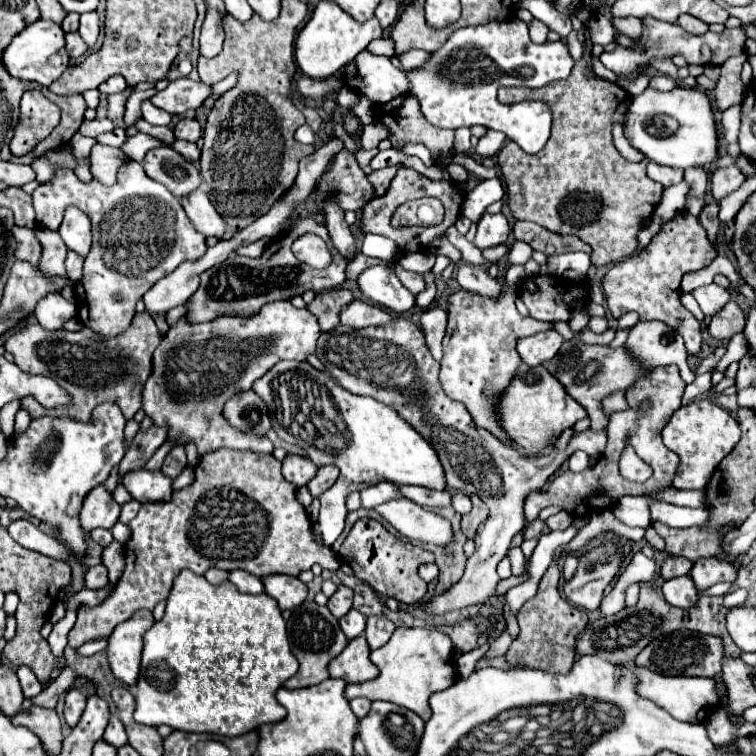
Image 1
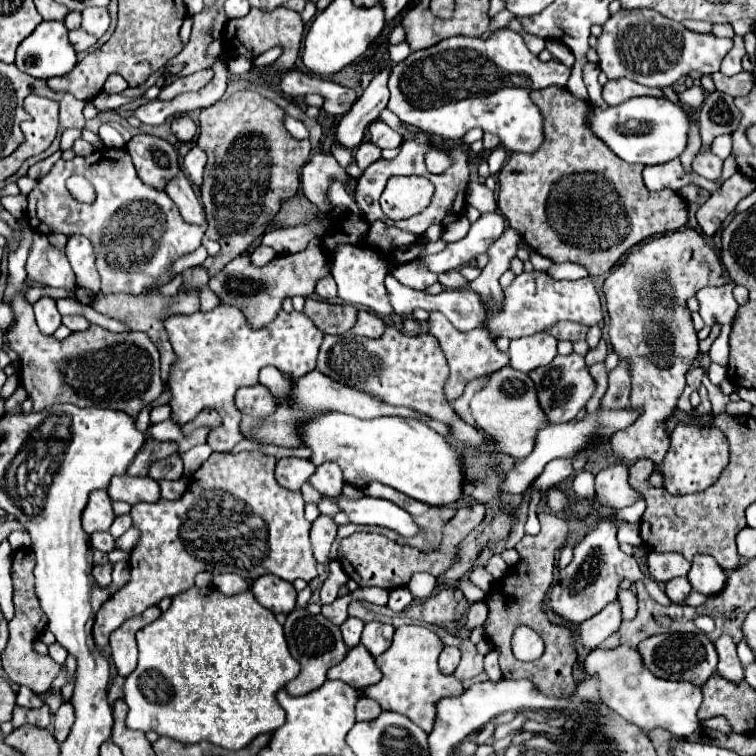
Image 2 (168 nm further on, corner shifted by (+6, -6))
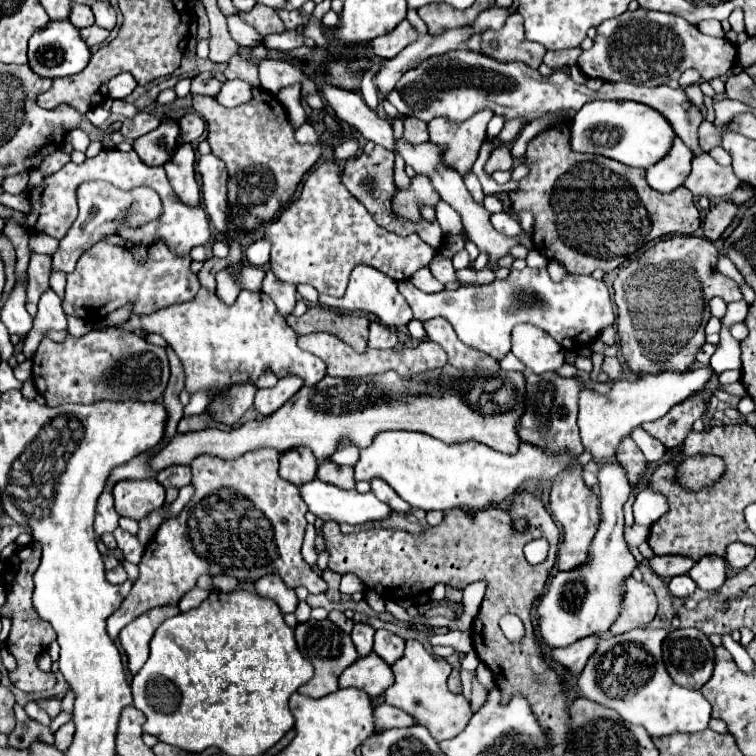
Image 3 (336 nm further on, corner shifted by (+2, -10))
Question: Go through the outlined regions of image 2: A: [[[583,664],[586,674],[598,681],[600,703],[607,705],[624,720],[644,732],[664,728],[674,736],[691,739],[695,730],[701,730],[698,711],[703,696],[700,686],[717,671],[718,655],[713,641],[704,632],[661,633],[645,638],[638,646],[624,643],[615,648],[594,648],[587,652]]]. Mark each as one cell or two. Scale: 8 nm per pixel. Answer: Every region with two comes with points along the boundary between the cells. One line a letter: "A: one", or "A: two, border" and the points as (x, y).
A: two, border (638, 646), (642, 662), (655, 675), (664, 679), (689, 681), (699, 687)

